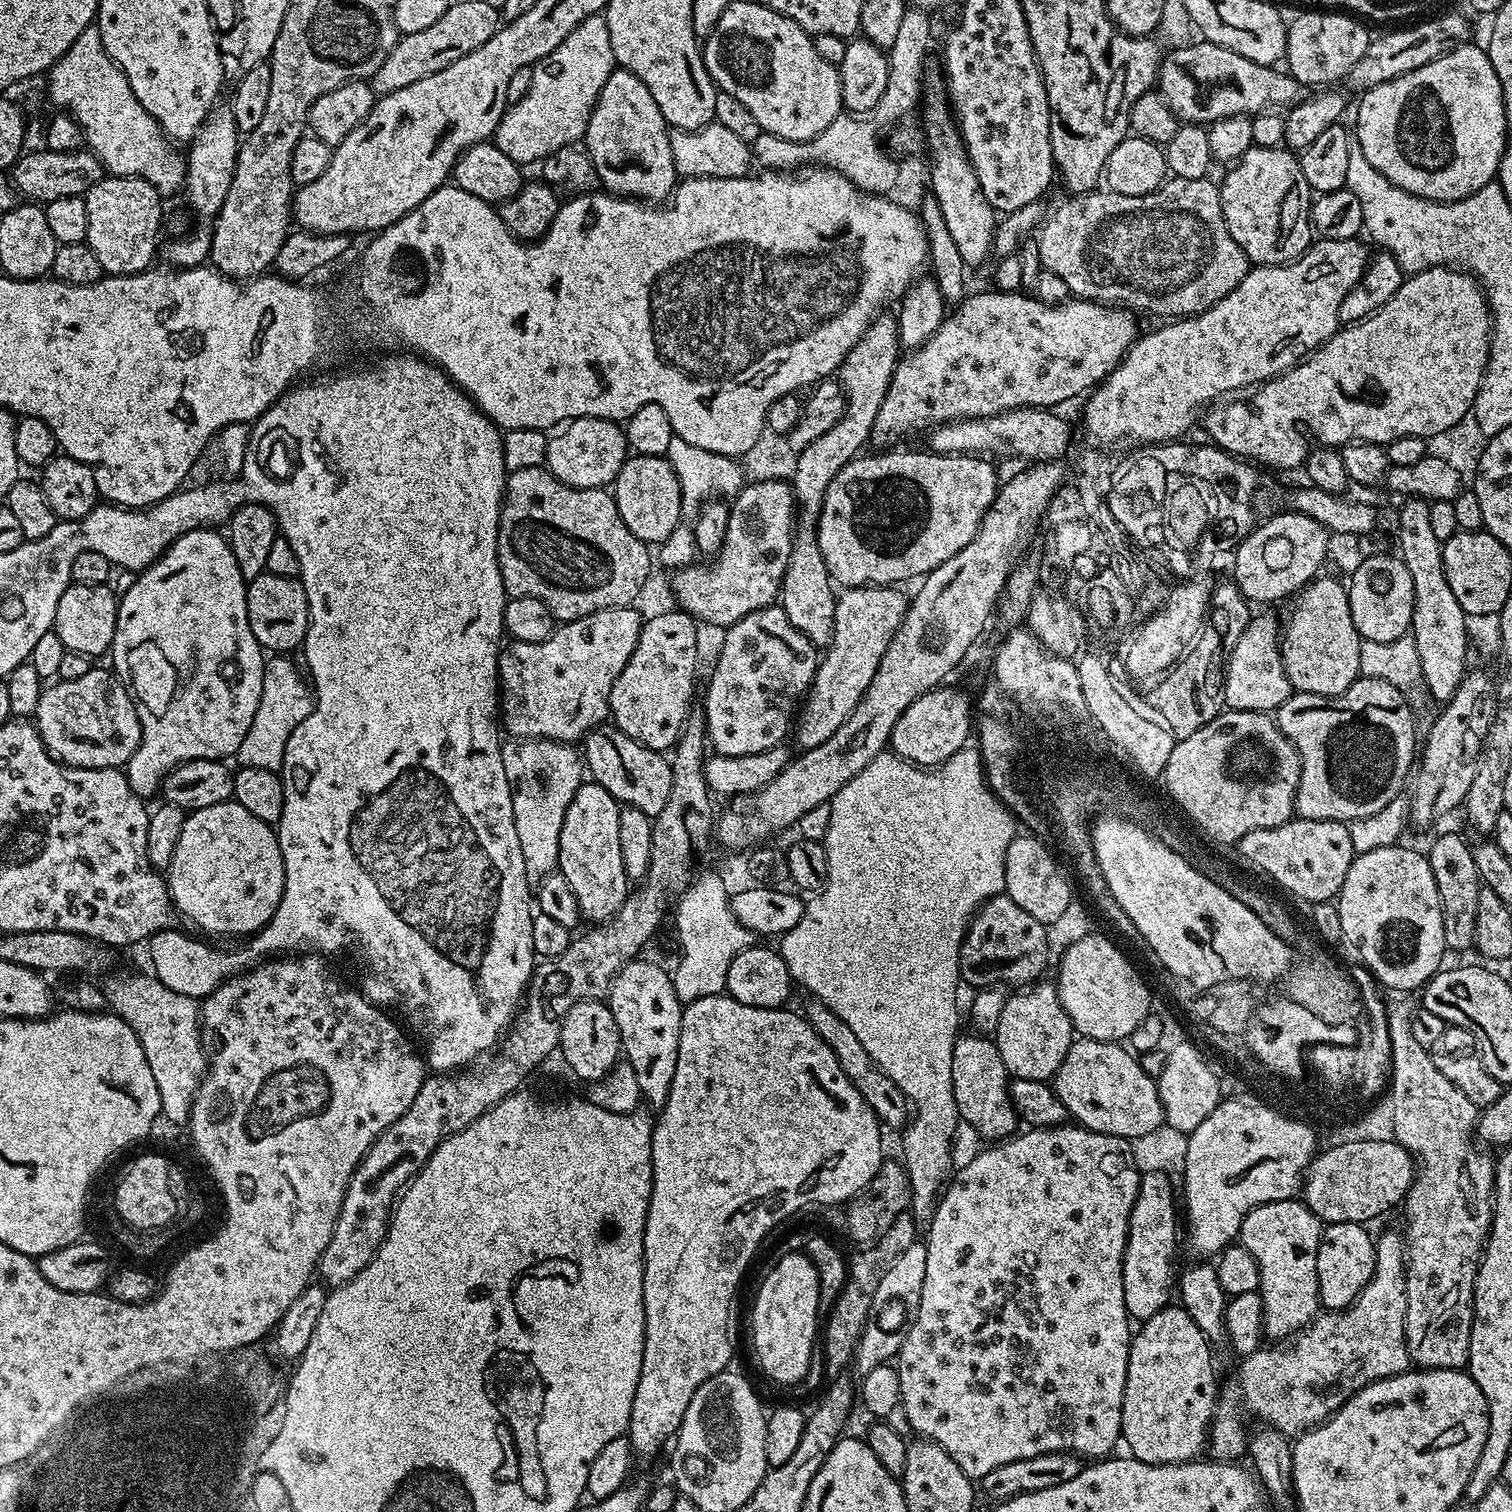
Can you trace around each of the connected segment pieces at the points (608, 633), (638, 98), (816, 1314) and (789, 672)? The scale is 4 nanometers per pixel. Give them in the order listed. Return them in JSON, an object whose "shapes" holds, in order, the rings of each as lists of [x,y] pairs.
{"shapes":[[[[635,607],[626,608],[607,608],[606,610],[598,610],[589,616],[583,616],[577,620],[569,620],[561,623],[559,627],[553,631],[552,635],[547,636],[542,642],[531,644],[530,642],[518,642],[512,640],[505,643],[500,650],[500,667],[498,669],[498,712],[502,717],[502,728],[509,737],[527,738],[530,740],[558,740],[562,744],[572,744],[573,742],[583,741],[584,737],[594,728],[599,728],[609,719],[608,699],[610,698],[610,690],[614,686],[614,682],[618,678],[618,674],[626,666],[626,662],[630,658],[630,654],[634,654],[634,646],[638,642],[638,634],[642,623],[642,616],[636,613]]],[[[617,67],[610,78],[606,78],[606,86],[602,86],[598,94],[598,102],[590,114],[582,144],[590,154],[597,181],[609,193],[641,202],[664,202],[671,197],[678,183],[674,154],[670,154],[669,131],[670,125],[662,118],[662,110],[658,110],[654,94],[646,90],[646,82],[642,82],[642,78],[638,78],[633,72]]],[[[803,1251],[788,1252],[768,1273],[756,1292],[756,1301],[752,1304],[752,1348],[756,1351],[756,1360],[760,1368],[776,1384],[799,1385],[810,1366],[812,1349],[818,1344],[818,1325],[822,1320],[820,1307],[820,1279],[814,1262]]],[[[779,606],[746,614],[746,618],[728,627],[723,636],[724,645],[702,705],[711,747],[716,747],[713,749],[721,756],[770,750],[785,739],[787,732],[789,735],[798,705],[812,686],[818,667],[817,645],[799,632]]]]}

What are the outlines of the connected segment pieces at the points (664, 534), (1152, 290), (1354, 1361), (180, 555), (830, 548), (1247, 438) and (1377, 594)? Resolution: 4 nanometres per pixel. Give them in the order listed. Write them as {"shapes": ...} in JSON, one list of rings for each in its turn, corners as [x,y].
{"shapes":[[[[629,455],[616,475],[614,495],[618,514],[622,514],[622,522],[626,522],[626,530],[646,545],[663,544],[676,528],[681,527],[684,510],[682,490],[678,486],[674,466],[664,456]]],[[[1168,178],[1150,194],[1142,194],[1141,196],[1127,196],[1107,190],[1093,190],[1073,195],[1068,198],[1072,200],[1058,205],[1056,213],[1053,216],[1051,213],[1039,229],[1038,243],[1043,271],[1058,274],[1058,278],[1062,278],[1062,282],[1066,282],[1069,293],[1081,300],[1095,300],[1097,304],[1123,306],[1128,310],[1141,308],[1142,311],[1153,312],[1156,316],[1168,316],[1164,318],[1187,318],[1204,312],[1210,306],[1217,304],[1222,298],[1226,298],[1226,294],[1230,294],[1230,290],[1234,290],[1234,286],[1238,286],[1238,282],[1242,282],[1242,278],[1250,271],[1246,254],[1240,249],[1238,242],[1234,242],[1234,238],[1230,238],[1230,230],[1226,230],[1226,218],[1222,214],[1220,189],[1215,183],[1211,184],[1210,181],[1211,179],[1208,178],[1203,180],[1198,178]]],[[[1399,1231],[1384,1232],[1381,1236],[1375,1237],[1376,1245],[1376,1261],[1374,1262],[1374,1274],[1370,1278],[1370,1282],[1362,1290],[1362,1294],[1358,1294],[1358,1298],[1352,1304],[1351,1308],[1342,1311],[1334,1312],[1331,1310],[1321,1311],[1301,1330],[1300,1333],[1291,1342],[1281,1343],[1279,1346],[1261,1346],[1257,1348],[1254,1354],[1243,1357],[1239,1361],[1240,1369],[1236,1372],[1236,1377],[1229,1382],[1228,1385],[1223,1385],[1222,1391],[1218,1396],[1216,1406],[1216,1414],[1212,1418],[1212,1423],[1208,1429],[1208,1438],[1206,1441],[1207,1451],[1210,1453],[1211,1459],[1221,1462],[1236,1462],[1245,1455],[1248,1447],[1249,1437],[1244,1436],[1244,1408],[1252,1416],[1257,1416],[1260,1420],[1265,1420],[1265,1425],[1274,1427],[1279,1432],[1283,1432],[1289,1438],[1295,1438],[1302,1432],[1307,1432],[1308,1429],[1316,1427],[1318,1424],[1324,1423],[1329,1416],[1332,1416],[1341,1408],[1349,1398],[1352,1397],[1358,1390],[1362,1390],[1366,1385],[1373,1384],[1375,1380],[1385,1380],[1391,1376],[1397,1376],[1403,1372],[1409,1371],[1410,1361],[1408,1359],[1408,1347],[1406,1346],[1406,1334],[1404,1333],[1404,1319],[1406,1318],[1406,1274],[1404,1273],[1404,1258],[1406,1249],[1404,1247],[1404,1237]]],[[[196,529],[179,536],[150,567],[145,568],[133,579],[136,581],[125,590],[124,596],[122,592],[118,600],[116,629],[114,630],[114,638],[110,649],[113,664],[111,664],[111,667],[117,677],[125,678],[124,676],[128,676],[129,681],[127,680],[127,683],[130,685],[130,695],[136,702],[136,713],[140,719],[142,738],[140,739],[140,745],[136,747],[134,754],[127,762],[126,775],[133,794],[141,798],[152,796],[155,792],[157,795],[161,791],[164,777],[180,764],[185,764],[191,760],[223,761],[228,758],[226,756],[233,757],[246,736],[246,731],[249,729],[254,713],[258,708],[258,702],[261,700],[266,658],[264,650],[260,647],[257,639],[254,638],[253,631],[250,630],[249,611],[246,610],[247,581],[238,568],[238,562],[234,559],[233,550],[227,539],[221,533],[220,535],[218,533],[219,531],[215,529]]],[[[884,450],[881,456],[857,456],[838,470],[826,492],[816,533],[828,572],[844,588],[896,586],[899,580],[927,576],[974,538],[996,500],[998,479],[995,466],[988,461],[991,459],[976,454],[942,456],[931,450],[896,451],[900,450]]],[[[1451,266],[1446,268],[1427,268],[1418,274],[1407,277],[1404,285],[1386,302],[1377,312],[1360,321],[1359,324],[1350,324],[1341,327],[1327,342],[1320,345],[1315,352],[1293,366],[1289,372],[1283,372],[1273,380],[1266,380],[1255,389],[1256,397],[1252,404],[1228,404],[1225,408],[1212,406],[1203,413],[1204,428],[1208,436],[1220,448],[1233,452],[1233,457],[1247,458],[1257,465],[1269,464],[1272,468],[1297,468],[1303,465],[1308,458],[1310,443],[1308,444],[1308,432],[1324,446],[1343,446],[1358,440],[1365,440],[1371,444],[1383,444],[1387,446],[1392,440],[1403,436],[1421,436],[1427,438],[1439,434],[1454,426],[1464,415],[1471,413],[1472,403],[1478,392],[1480,380],[1488,365],[1488,345],[1492,334],[1492,313],[1488,306],[1488,298],[1480,287],[1479,280],[1475,276]]],[[[1396,554],[1366,557],[1359,563],[1346,587],[1350,614],[1361,640],[1394,642],[1409,635],[1414,614],[1414,582],[1410,579],[1410,570],[1406,570]]]]}

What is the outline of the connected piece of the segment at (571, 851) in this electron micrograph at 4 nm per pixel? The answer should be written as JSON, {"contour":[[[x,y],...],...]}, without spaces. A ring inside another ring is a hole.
{"contour":[[[584,782],[574,794],[570,806],[566,806],[566,818],[562,818],[562,834],[558,842],[560,851],[558,871],[566,878],[566,882],[570,882],[570,890],[574,890],[580,915],[585,921],[611,921],[619,912],[630,891],[630,881],[622,862],[622,846],[618,846],[620,809],[621,805],[617,804],[615,798],[601,784]]]}

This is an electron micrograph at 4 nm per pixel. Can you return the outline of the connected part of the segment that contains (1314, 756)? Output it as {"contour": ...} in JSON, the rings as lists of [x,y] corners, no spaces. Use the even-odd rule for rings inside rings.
{"contour":[[[1360,676],[1345,692],[1337,696],[1293,691],[1288,700],[1276,709],[1276,725],[1300,755],[1300,781],[1296,791],[1295,810],[1299,819],[1351,822],[1368,818],[1372,814],[1378,814],[1388,802],[1405,791],[1404,779],[1407,776],[1409,779],[1414,768],[1418,736],[1416,740],[1412,708],[1404,701],[1404,696],[1405,693],[1390,682]]]}

